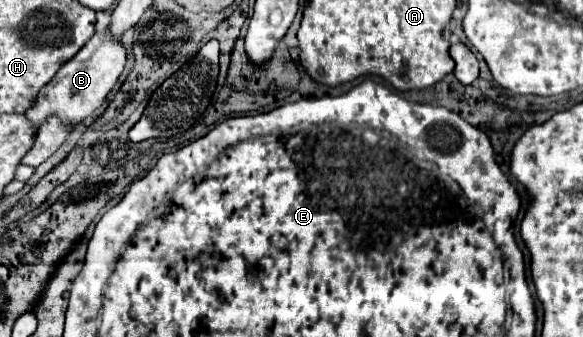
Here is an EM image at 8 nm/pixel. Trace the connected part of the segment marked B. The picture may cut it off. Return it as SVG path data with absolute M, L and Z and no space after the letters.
M109 29L95 33L85 43L85 47L71 61L67 61L65 67L61 67L57 71L57 75L51 79L51 83L39 91L37 103L25 115L29 117L29 121L35 127L39 127L39 123L49 115L59 115L67 123L69 121L81 123L85 117L89 117L97 107L101 107L105 103L107 95L111 93L111 89L119 81L121 73L125 71L125 63L127 63L127 51L125 51L121 39L115 39L109 33Z

